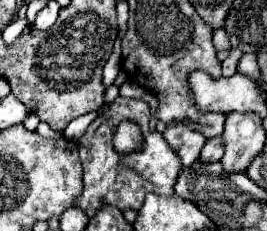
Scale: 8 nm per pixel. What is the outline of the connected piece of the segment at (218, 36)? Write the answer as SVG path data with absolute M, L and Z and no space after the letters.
M223 28L213 31L213 45L217 51L231 49L228 34Z

